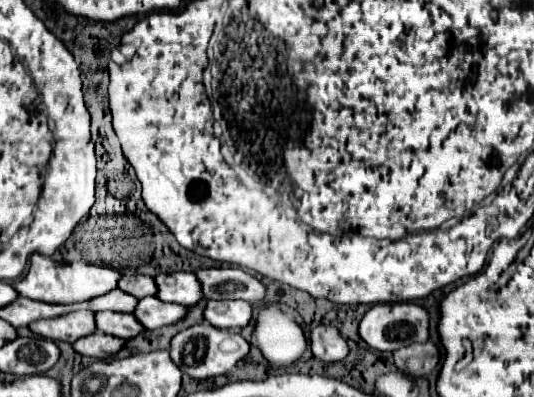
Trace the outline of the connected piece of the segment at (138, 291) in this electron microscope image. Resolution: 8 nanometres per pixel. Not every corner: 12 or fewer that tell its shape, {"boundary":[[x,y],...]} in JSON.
{"boundary":[[123,275],[117,287],[137,299],[157,293],[153,277]]}

